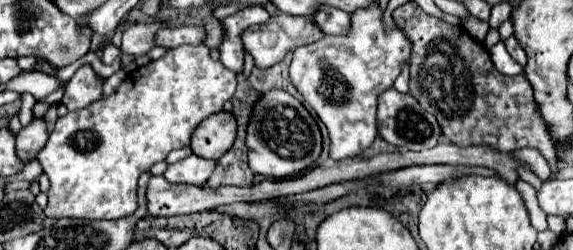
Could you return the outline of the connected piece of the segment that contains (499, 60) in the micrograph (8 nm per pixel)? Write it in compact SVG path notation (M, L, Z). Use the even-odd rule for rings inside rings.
M497 42L497 44L491 48L491 60L493 60L495 68L497 68L501 74L519 76L519 74L523 72L523 68L509 56L509 52L505 50L505 44L503 44L503 42Z

